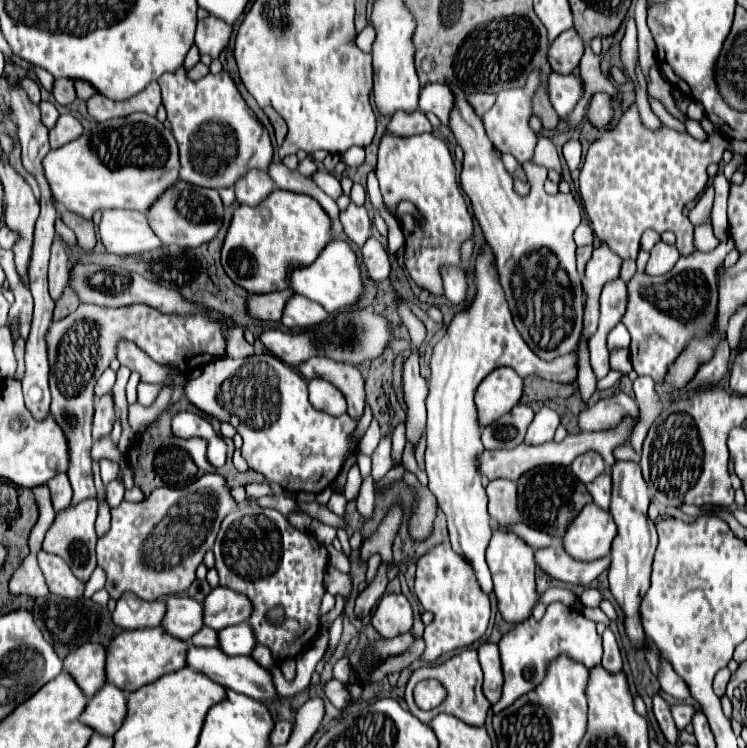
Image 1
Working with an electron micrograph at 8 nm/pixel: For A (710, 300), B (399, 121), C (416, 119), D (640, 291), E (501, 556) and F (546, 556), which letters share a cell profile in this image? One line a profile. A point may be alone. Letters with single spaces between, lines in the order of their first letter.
A D
B C
E
F

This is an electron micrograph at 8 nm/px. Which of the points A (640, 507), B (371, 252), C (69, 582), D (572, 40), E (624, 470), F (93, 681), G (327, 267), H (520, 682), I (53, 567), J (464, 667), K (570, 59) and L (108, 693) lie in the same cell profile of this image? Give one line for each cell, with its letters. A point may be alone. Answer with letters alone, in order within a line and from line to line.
A E
B
C I
D K
F
G
H
J
L

